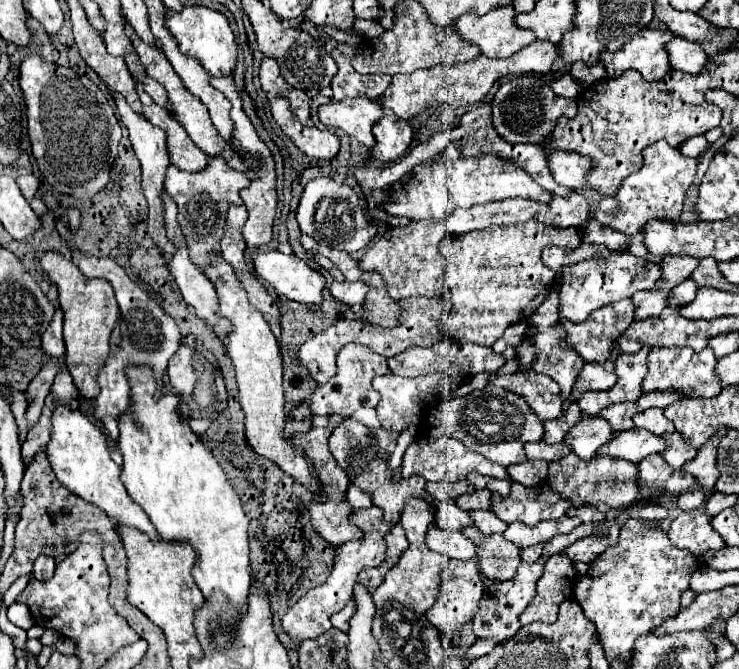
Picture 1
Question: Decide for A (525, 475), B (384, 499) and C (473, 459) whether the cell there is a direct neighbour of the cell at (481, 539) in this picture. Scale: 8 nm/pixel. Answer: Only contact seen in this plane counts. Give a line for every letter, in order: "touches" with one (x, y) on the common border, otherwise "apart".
A: apart
B: apart
C: apart

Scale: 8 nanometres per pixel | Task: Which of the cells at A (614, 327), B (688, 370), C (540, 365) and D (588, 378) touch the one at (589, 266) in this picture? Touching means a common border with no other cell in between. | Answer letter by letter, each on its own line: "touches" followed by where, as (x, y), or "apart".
A: touches (592, 311)
B: apart
C: touches (558, 307)
D: apart

